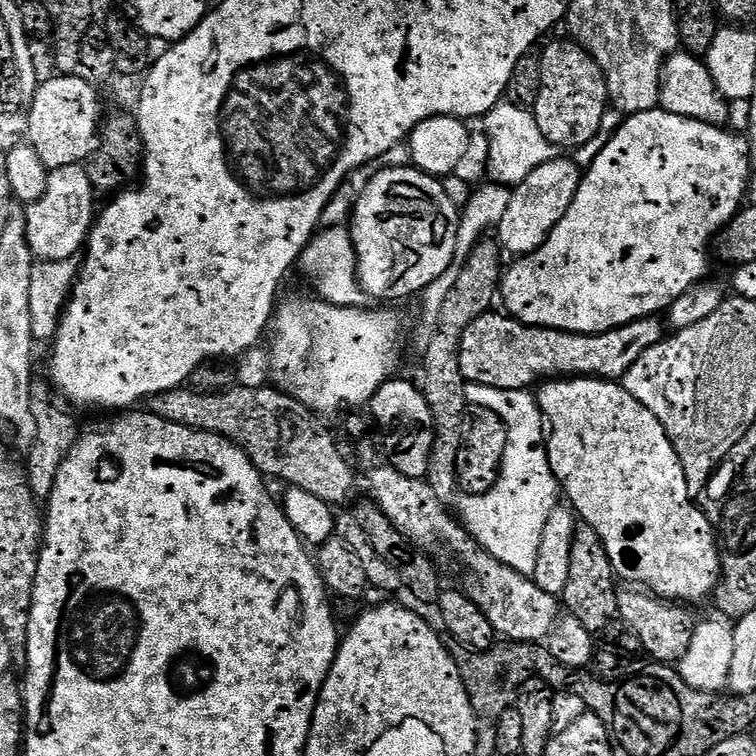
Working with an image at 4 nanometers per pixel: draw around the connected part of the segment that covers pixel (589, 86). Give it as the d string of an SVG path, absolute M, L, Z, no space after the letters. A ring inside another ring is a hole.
M571 39L556 40L539 53L542 66L542 90L534 115L538 130L557 150L580 148L588 144L600 132L604 124L604 111L609 111L608 87L606 78L594 62L594 58L582 45Z

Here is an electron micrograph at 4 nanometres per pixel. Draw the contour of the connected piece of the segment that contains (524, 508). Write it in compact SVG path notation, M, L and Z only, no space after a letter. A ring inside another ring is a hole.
M468 384L466 388L469 405L476 408L489 408L502 418L502 422L508 431L506 450L502 458L502 466L494 486L477 496L461 495L458 500L459 519L469 536L476 540L498 562L518 570L518 574L531 576L534 574L534 566L538 566L538 546L542 546L542 530L546 530L546 522L562 500L562 489L559 480L556 479L554 470L548 461L548 445L546 443L546 421L540 412L540 404L531 391L525 390L498 390L490 386L478 386Z

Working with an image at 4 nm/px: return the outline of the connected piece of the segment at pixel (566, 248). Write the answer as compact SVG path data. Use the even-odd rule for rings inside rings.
M659 106L648 112L629 116L623 122L625 124L613 134L612 140L605 142L604 149L593 158L592 165L581 175L578 194L574 194L574 202L570 202L570 210L566 210L562 222L554 226L554 230L542 241L538 250L528 256L519 257L509 268L507 265L498 289L499 299L504 299L503 307L507 315L524 324L533 324L536 328L557 328L563 332L581 332L594 336L598 332L608 332L612 328L620 328L623 324L640 320L644 316L663 313L675 300L682 298L686 290L690 290L707 277L704 275L708 272L710 245L716 233L728 225L728 221L745 203L744 191L748 188L750 163L745 141L741 137L739 140L738 137L731 136L723 127L691 120L690 117L679 117L678 114L665 112Z

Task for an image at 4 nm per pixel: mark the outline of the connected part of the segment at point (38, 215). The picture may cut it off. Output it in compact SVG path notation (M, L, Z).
M84 164L62 166L49 171L48 185L42 198L27 205L23 213L28 245L37 261L70 259L85 247L94 223L92 196L94 189Z

